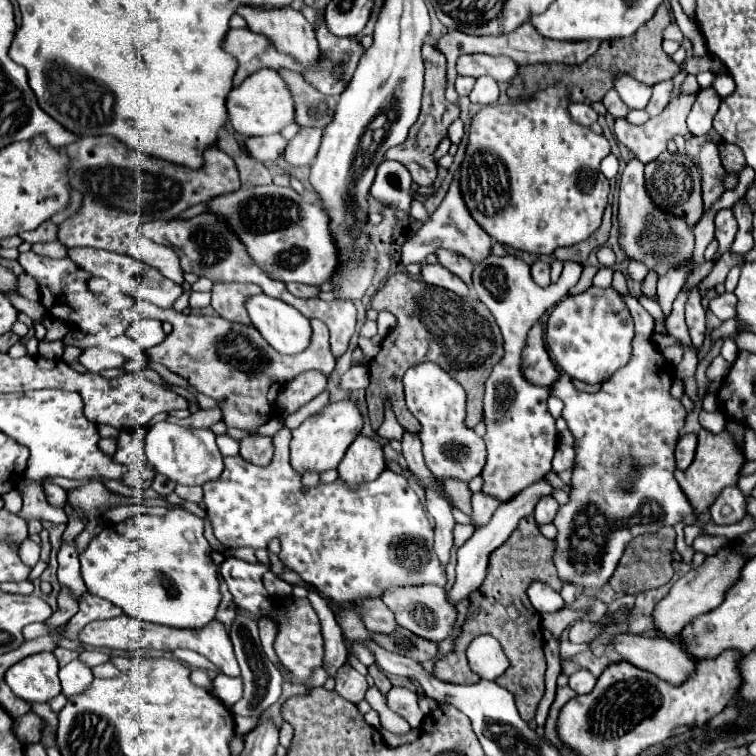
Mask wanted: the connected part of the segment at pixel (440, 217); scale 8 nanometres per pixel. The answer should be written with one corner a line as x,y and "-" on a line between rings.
459,173
451,181
451,187
449,187
443,203
437,207
437,211
431,215
431,219
427,219
425,225
411,239
407,239
403,243
403,247
401,247
401,263
403,265
415,263
417,261
415,257
419,257
419,263
423,263
425,257
429,253
433,253
437,247
453,249
453,251
457,251
463,257
473,259
473,261
485,259
489,255
489,251
491,251
491,237
483,231
483,227
471,217
469,209
465,207
465,201
463,201
461,189
459,189

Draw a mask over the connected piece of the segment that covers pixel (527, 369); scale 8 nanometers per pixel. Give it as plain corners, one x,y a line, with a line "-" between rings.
537,325
531,327
531,331
527,333
527,343
523,347
523,363
521,371
523,377
539,387
551,389
553,383
559,381
559,371
555,369
555,365
551,363
547,351
545,351
545,343
543,343
543,333
537,333

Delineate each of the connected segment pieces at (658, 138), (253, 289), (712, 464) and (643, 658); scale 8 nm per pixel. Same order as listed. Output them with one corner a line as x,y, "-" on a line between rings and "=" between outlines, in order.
695,91
695,93
675,93
673,99
669,101
669,105
663,109
663,113
653,117
653,119
649,119
643,125
633,125
627,119
615,119
615,135
617,135
617,139
625,147
629,147
633,151
633,155
637,155
637,159
641,163
655,161
667,149
667,143
673,141
677,135
681,135
685,141
693,137
693,133
687,127
687,115
689,115
697,95
699,95
699,91
=
215,283
213,289
213,299
211,307
225,319
241,323
241,325
251,325
250,318
245,308
245,303
249,297
261,293
257,285
249,283
=
705,429
699,431
699,445
697,445
697,453
693,463
685,469
685,471
675,471
675,479
679,483
679,487
683,489
683,493
687,495
693,513
699,515
705,509
709,509
713,505
713,501
717,499
717,495
727,487
727,485
735,485
739,479
739,469
745,463
743,453
739,453
739,449
735,447
731,435
727,431
713,435
=
617,635
613,647
635,667
641,667
675,687
685,683
695,671
695,657
687,655
677,641
647,635

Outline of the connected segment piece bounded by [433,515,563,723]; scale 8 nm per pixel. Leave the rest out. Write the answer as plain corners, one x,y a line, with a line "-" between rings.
533,515
523,517
511,537
489,555
487,577
483,585
469,595
467,619
461,627
459,637
455,639
455,649
441,659
435,659
433,667
433,675
445,683
477,683
479,675
469,669
465,647
477,635
499,635
499,643
509,659
509,669
501,677
497,677
497,683
513,693
517,709
527,723
535,719
537,705
545,693
545,639
541,631
541,615
529,603
527,589
533,581
543,581
559,591
563,587
563,583
557,579
557,571
549,555
553,555
553,541
539,533

